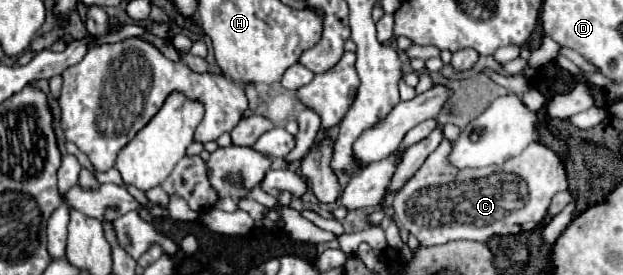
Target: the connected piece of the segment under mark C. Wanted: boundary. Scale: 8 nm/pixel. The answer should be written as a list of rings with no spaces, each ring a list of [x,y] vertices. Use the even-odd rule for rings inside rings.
[[[443,139],[393,199],[397,219],[421,247],[459,239],[489,241],[493,235],[531,231],[547,215],[555,193],[567,191],[561,159],[541,143],[531,143],[519,157],[487,169],[451,169],[447,165],[449,151],[451,143]]]

